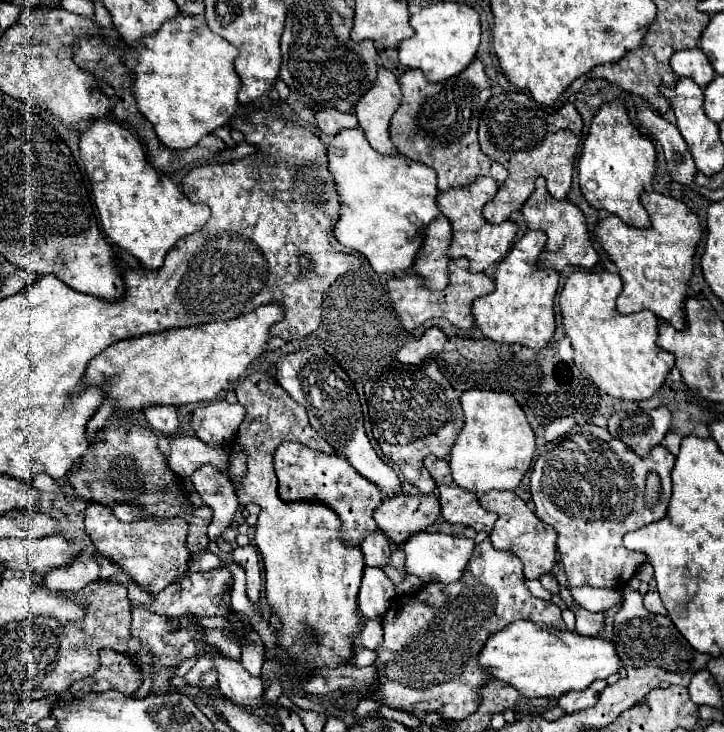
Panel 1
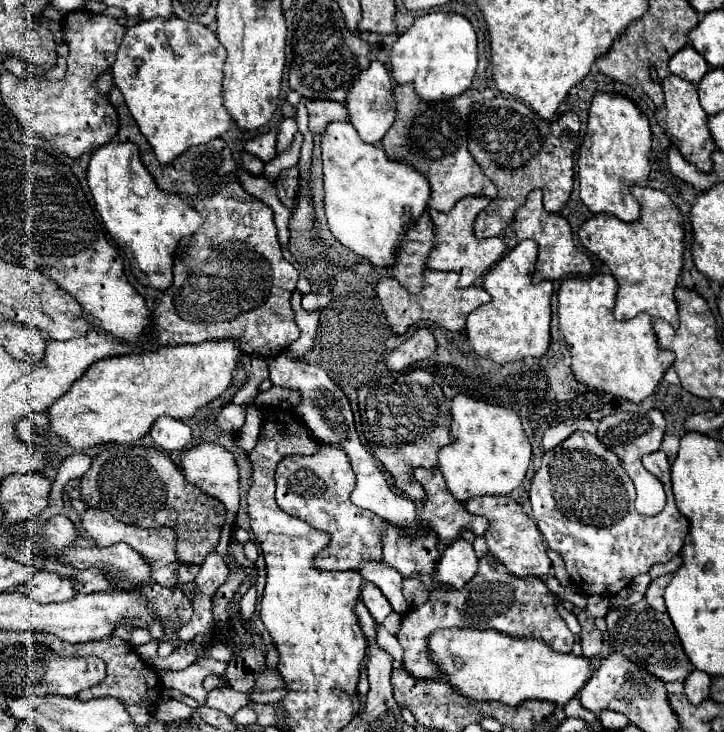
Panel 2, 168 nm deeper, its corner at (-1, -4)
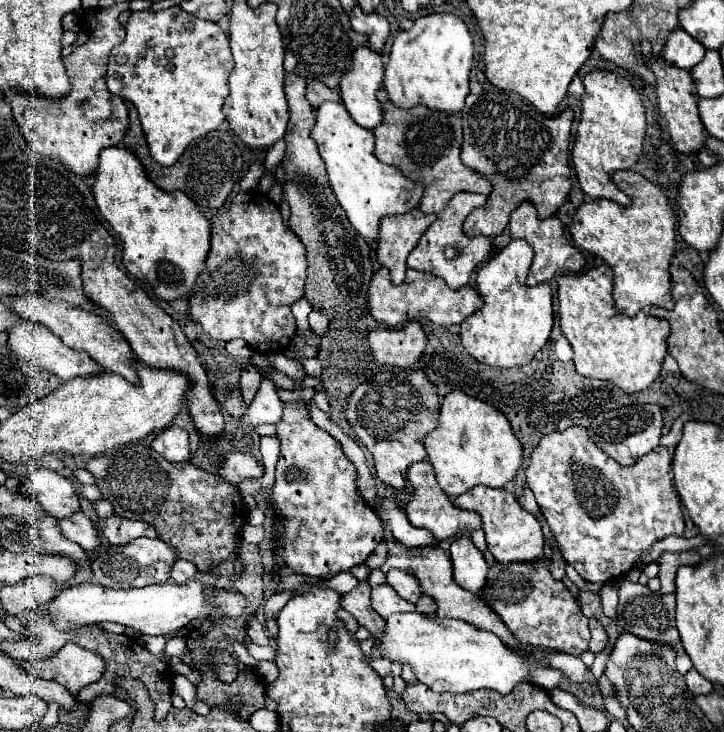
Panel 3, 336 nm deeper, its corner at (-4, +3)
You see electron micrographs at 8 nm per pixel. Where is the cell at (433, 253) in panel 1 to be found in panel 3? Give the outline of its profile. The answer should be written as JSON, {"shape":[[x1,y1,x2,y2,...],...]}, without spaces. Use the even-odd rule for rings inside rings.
{"shape":[[412,209,404,215,382,217,374,255,380,265,388,267,390,281,394,285,400,285,400,281,404,281,406,257,434,219,436,215,426,215,420,209]]}

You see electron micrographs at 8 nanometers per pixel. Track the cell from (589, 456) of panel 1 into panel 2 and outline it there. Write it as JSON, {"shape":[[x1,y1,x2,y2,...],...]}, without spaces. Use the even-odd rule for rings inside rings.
{"shape":[[573,432,559,446,535,454,541,460,533,476,529,500,533,518,547,540,547,546,561,554,573,584,585,594,615,594,631,584,639,574,645,574,653,564,669,562,679,554,689,524,681,518,673,492,671,468,661,450,645,455,643,466,657,476,667,492,667,506,659,516,643,516,635,510,635,486,623,470,615,452,607,450,595,434]]}

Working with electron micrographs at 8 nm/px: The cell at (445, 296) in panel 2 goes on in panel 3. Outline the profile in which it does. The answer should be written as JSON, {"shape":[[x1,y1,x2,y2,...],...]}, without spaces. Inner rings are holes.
{"shape":[[382,267,372,275,370,293,368,293,368,307,370,307,370,313,376,321,386,323,390,327,396,327,398,323,412,321,418,317,424,317,436,325,448,327,454,323,462,323,468,315,478,311,482,307,482,297,478,295,478,291,474,287,466,285,458,291,452,291,440,277,434,277,430,273,422,273,422,271,414,271,414,269,406,271,406,279,402,285,392,285,390,277,388,277,388,269]]}

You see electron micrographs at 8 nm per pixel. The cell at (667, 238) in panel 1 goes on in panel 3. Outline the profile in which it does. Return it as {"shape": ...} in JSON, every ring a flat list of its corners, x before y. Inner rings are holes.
{"shape":[[614,171,612,179,632,203,624,207,610,199,584,201,572,217,570,235,578,247,602,257,612,267,612,293,620,313,636,315,650,305,672,309,668,267,676,245,676,219,670,201,658,187,634,171]]}

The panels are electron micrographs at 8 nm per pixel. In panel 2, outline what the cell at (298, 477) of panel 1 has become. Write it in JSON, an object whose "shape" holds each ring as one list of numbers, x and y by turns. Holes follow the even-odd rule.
{"shape":[[323,446,313,456,285,456,275,470,277,504,291,516,309,522,317,530,331,534,329,546,317,556,321,570,357,570,363,560,381,558,381,524,383,520,351,504,349,496,355,488,355,476,349,468,349,458,337,448]]}

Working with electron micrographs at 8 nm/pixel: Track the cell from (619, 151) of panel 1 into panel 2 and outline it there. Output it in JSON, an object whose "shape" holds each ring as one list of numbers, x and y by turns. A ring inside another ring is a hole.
{"shape":[[599,92,589,108,587,138,579,152,579,184,581,200,595,214,613,214,623,222,639,218,639,202,631,196,631,186,649,176,651,130,649,120,625,96]]}

